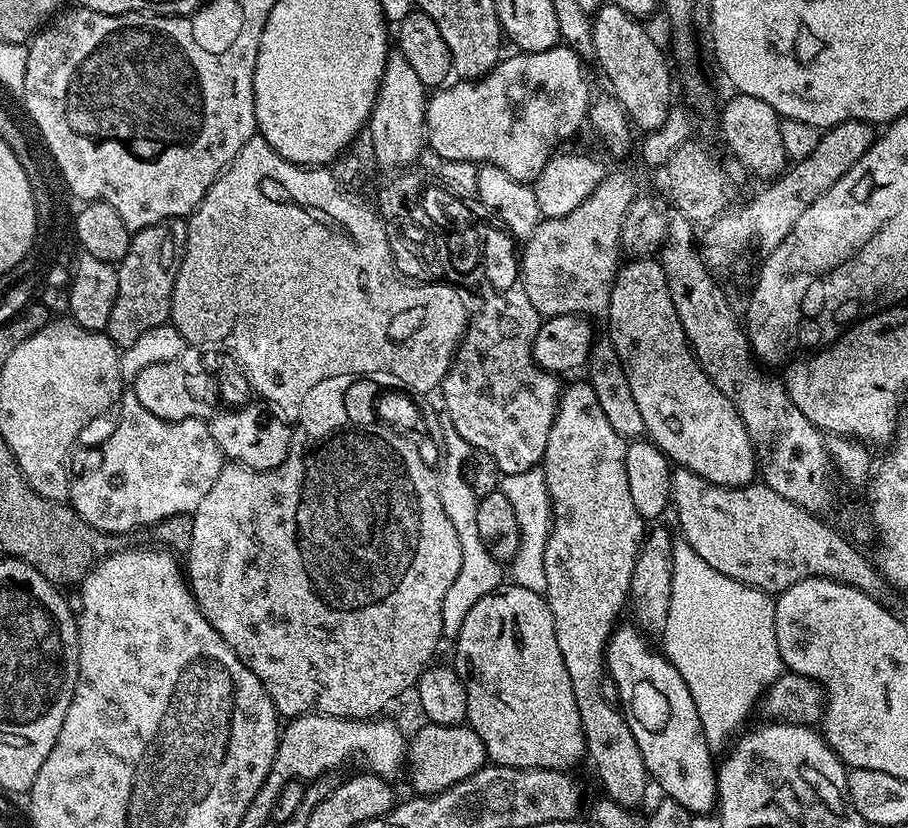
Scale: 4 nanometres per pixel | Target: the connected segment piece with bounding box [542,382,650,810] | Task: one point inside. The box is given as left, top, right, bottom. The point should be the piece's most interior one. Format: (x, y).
(596, 534)

